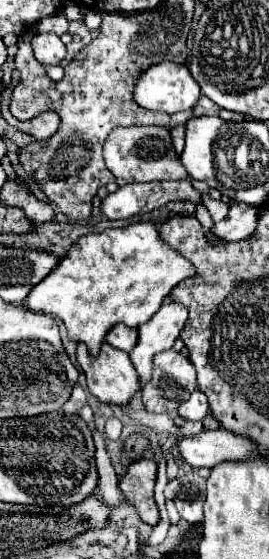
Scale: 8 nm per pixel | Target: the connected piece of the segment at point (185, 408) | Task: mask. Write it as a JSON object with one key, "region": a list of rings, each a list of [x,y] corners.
{"region":[[[196,391],[188,401],[184,401],[178,409],[176,415],[180,415],[182,419],[190,419],[190,421],[202,421],[208,415],[208,403],[206,403],[206,395],[202,395],[200,391]]]}

